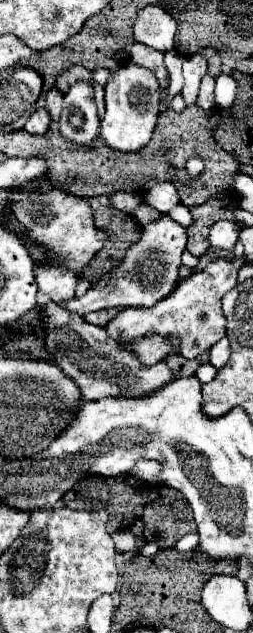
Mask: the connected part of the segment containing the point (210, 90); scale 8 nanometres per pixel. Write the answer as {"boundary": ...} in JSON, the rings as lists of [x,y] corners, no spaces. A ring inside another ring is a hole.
{"boundary":[[[206,74],[201,82],[199,95],[196,101],[196,104],[205,111],[213,109],[215,107],[215,78],[211,77],[209,74]]]}

